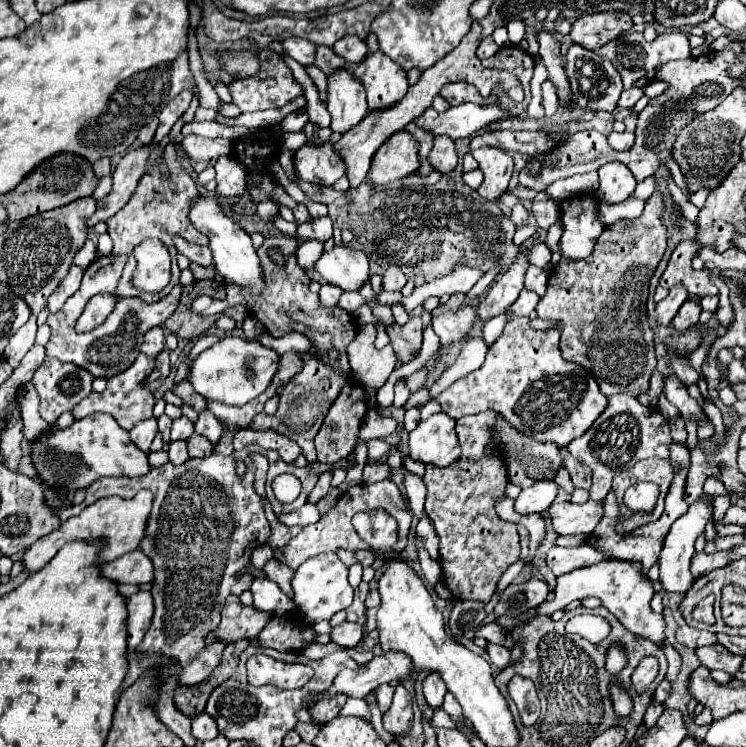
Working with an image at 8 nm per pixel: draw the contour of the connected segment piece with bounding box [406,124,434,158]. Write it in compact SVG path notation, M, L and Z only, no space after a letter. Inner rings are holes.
M414 124L406 126L406 132L410 132L410 134L416 138L416 142L420 144L420 152L418 152L418 154L420 154L420 158L428 158L430 150L432 150L434 134L432 134L432 132L426 132L426 130L422 130L422 128L414 126Z

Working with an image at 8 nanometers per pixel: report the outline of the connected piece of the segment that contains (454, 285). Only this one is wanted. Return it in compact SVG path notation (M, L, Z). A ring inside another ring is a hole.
M468 266L458 267L444 278L436 279L422 286L415 287L413 293L408 297L403 297L400 302L402 302L402 305L410 315L422 301L425 301L429 297L440 297L443 294L466 294L483 274L480 270L468 268Z

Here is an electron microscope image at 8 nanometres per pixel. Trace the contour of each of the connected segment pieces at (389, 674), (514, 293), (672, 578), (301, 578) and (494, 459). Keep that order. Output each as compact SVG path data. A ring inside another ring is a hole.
M390 650L390 652L384 652L384 654L380 654L380 656L374 656L374 658L372 658L368 664L364 664L360 670L342 670L342 672L336 676L334 684L330 686L330 690L328 690L326 694L320 694L318 698L334 696L334 694L338 694L338 692L344 692L344 694L348 694L348 696L352 696L352 698L364 698L368 692L372 692L372 690L378 688L380 684L386 684L386 682L392 682L392 680L406 680L410 674L412 674L412 670L410 670L410 658L406 658L406 654L402 654L402 652Z
M522 244L520 252L514 258L514 262L510 264L510 268L506 272L502 272L496 282L492 282L486 298L478 304L480 320L488 320L488 318L500 314L518 298L520 290L524 288L524 274L528 270L528 254L530 254L528 246Z
M704 494L704 498L698 498L698 502L694 502L694 506L690 506L688 512L672 524L672 528L670 528L666 540L664 540L664 548L660 552L660 558L658 558L658 562L660 562L660 582L662 582L664 590L684 594L694 584L694 576L690 572L690 558L694 554L696 538L704 534L710 520L714 520L714 502L710 502L708 496Z
M334 552L318 554L300 564L292 578L292 588L294 588L294 602L300 606L306 624L330 620L332 614L336 614L338 610L346 610L352 604L354 596L354 590L348 584L348 568L338 560Z
M486 410L480 414L460 418L456 422L456 434L460 440L462 456L458 458L458 462L452 462L446 468L426 466L426 474L424 474L424 482L428 486L424 508L440 536L442 580L456 600L488 602L496 590L496 584L502 572L512 562L516 562L520 556L520 534L518 534L516 524L502 520L494 508L498 500L506 498L506 486L510 482L506 464L502 462L502 446L494 444L494 422L496 420L498 420L498 414L494 410Z

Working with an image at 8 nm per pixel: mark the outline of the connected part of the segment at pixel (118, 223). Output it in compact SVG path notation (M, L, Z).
M166 146L164 158L170 166L170 178L162 180L158 164L150 166L150 170L142 176L130 202L106 222L108 234L114 242L112 254L126 254L128 258L132 258L132 262L136 262L134 246L138 246L138 242L142 242L146 238L158 238L160 242L164 242L168 246L170 258L174 262L176 248L172 246L172 240L170 240L174 234L182 234L188 242L194 242L194 244L206 244L206 234L198 234L198 230L194 230L194 226L190 226L190 218L186 218L186 210L190 210L190 198L194 198L194 194L198 194L198 188L196 188L192 176L176 162L176 146L174 148Z

